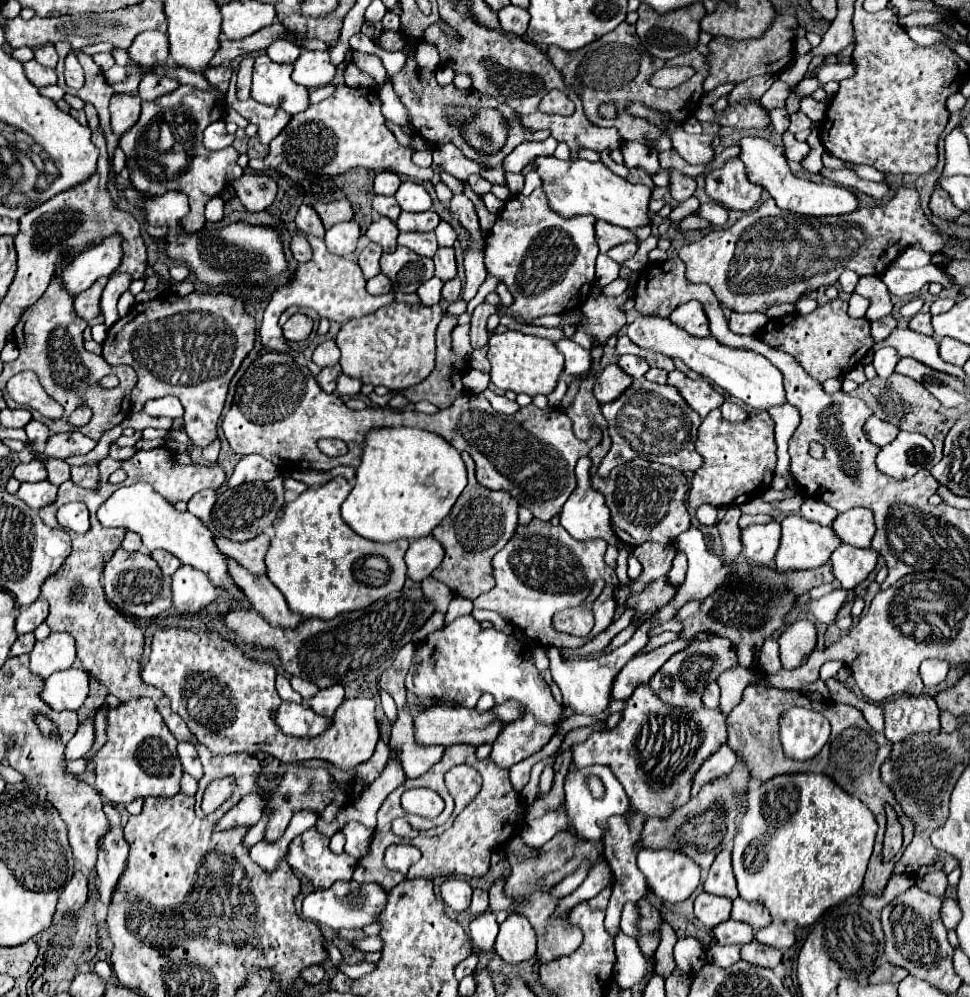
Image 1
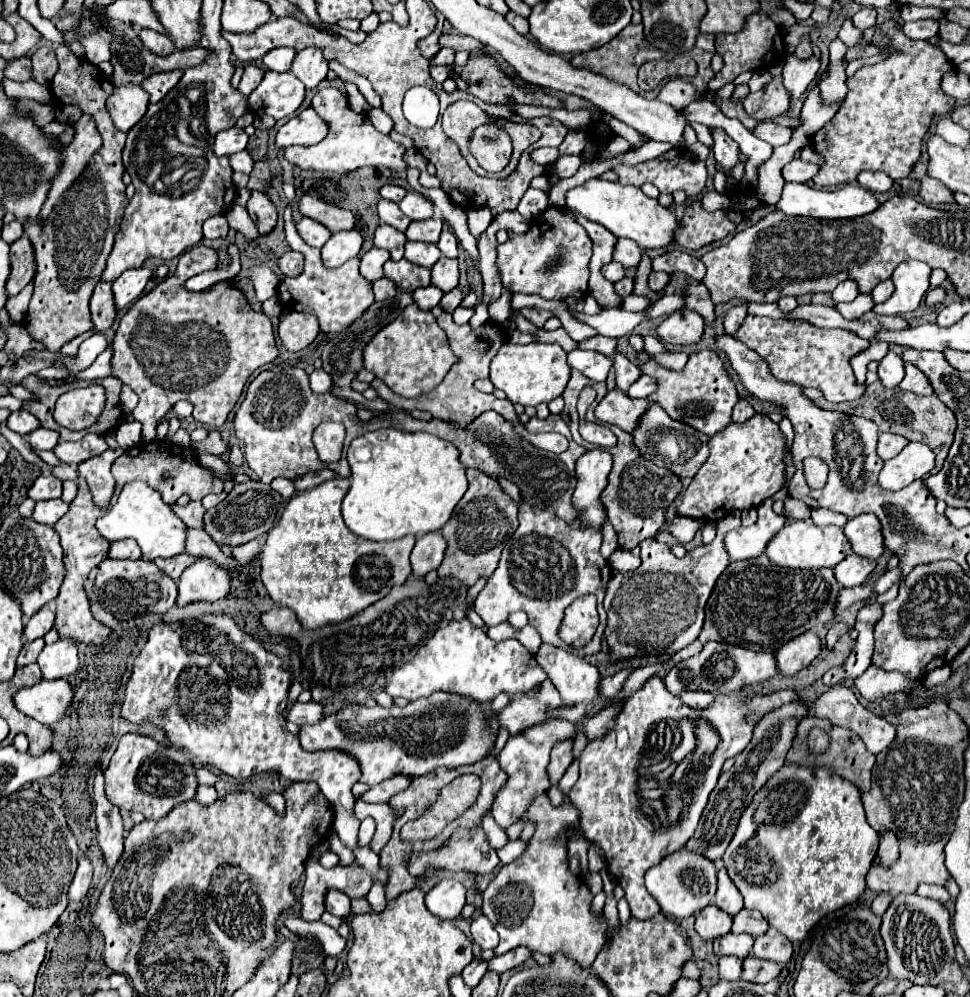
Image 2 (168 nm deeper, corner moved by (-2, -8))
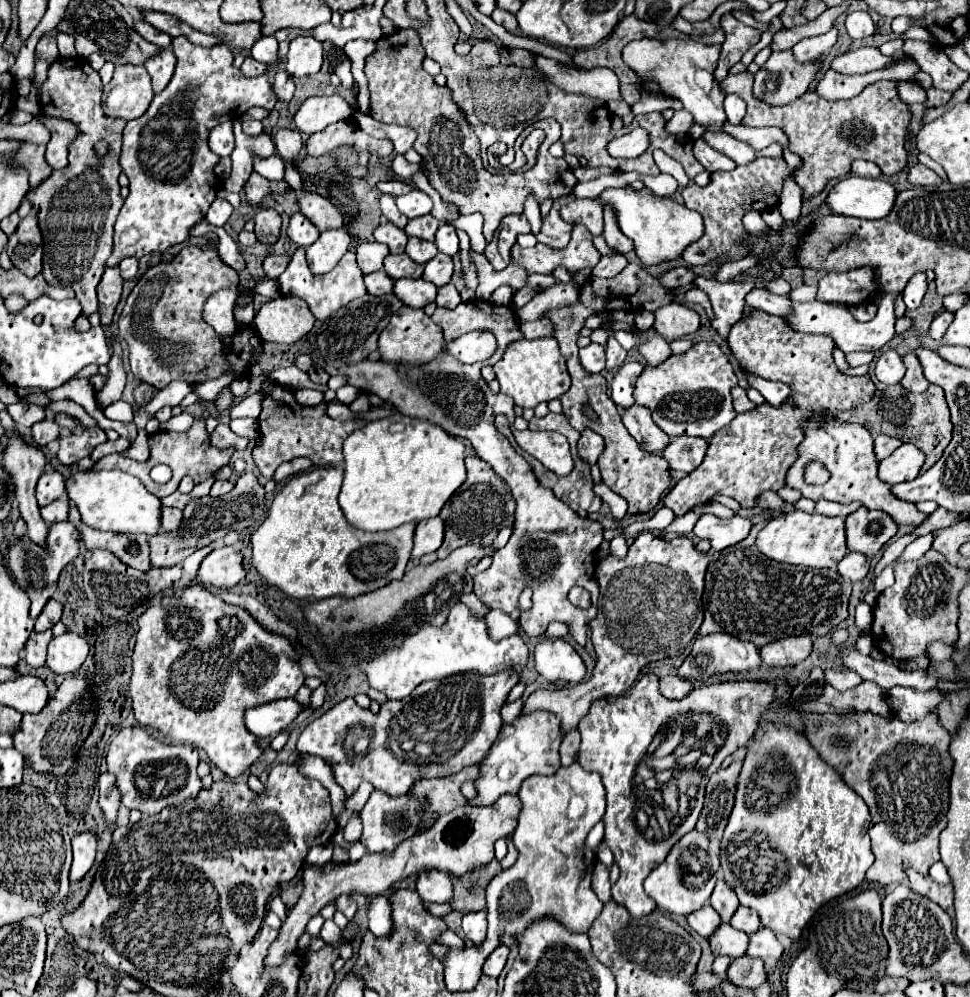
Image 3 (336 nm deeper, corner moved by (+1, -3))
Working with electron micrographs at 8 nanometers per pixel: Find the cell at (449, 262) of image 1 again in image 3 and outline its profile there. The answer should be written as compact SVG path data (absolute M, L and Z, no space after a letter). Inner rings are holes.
M438 253L430 263L424 265L424 275L422 275L422 279L434 283L436 287L442 287L442 285L446 285L446 283L450 281L452 271L454 271L452 257L448 257L448 255L444 255L444 253Z

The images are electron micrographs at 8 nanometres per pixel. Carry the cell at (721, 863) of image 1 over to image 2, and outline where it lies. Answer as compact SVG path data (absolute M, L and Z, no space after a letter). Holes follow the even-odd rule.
M721 866L717 870L717 894L715 894L715 906L719 906L721 910L727 910L731 916L735 916L741 908L743 908L743 896L739 894L739 890L735 890L731 878L727 878L727 870L725 866Z

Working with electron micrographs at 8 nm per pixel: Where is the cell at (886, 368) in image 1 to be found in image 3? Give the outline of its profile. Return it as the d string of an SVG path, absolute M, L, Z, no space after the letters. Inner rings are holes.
M892 349L880 355L880 359L876 361L876 369L874 369L878 381L882 381L886 385L898 385L904 377L904 371L906 371L906 367L902 363L902 357Z

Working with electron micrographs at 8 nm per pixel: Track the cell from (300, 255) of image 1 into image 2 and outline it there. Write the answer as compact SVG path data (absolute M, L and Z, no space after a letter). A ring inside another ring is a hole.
M285 252L279 258L279 268L285 276L299 276L303 272L303 254L299 252Z

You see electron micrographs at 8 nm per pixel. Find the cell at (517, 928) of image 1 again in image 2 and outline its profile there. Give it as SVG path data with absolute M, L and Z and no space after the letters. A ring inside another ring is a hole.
M521 946L521 948L509 950L509 952L501 954L501 956L493 956L489 960L489 970L497 972L497 974L503 974L503 972L507 972L511 968L517 968L517 966L525 964L529 958L531 958L531 950L527 950L527 948Z

